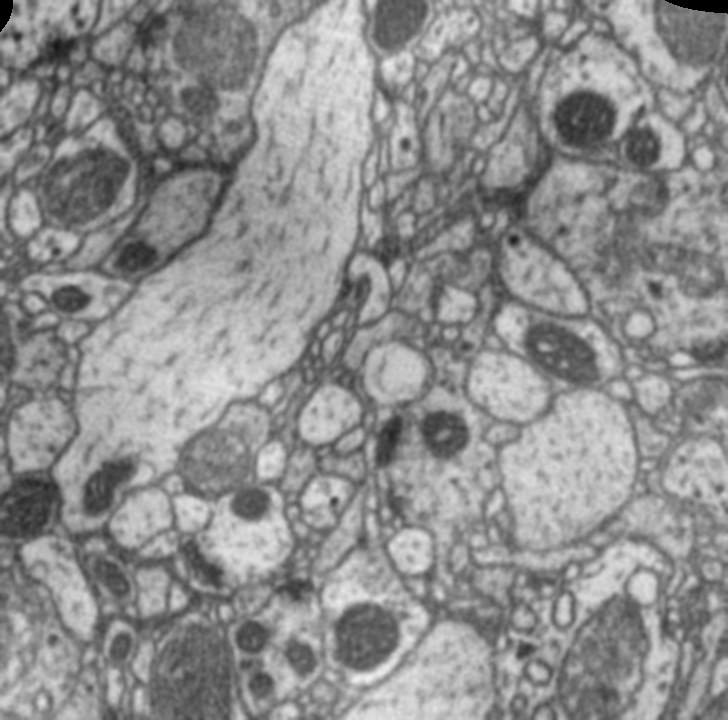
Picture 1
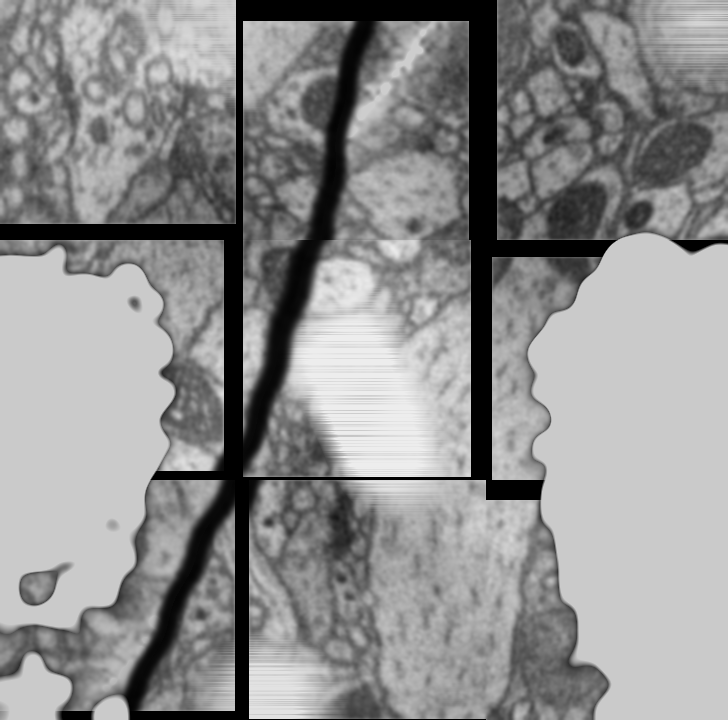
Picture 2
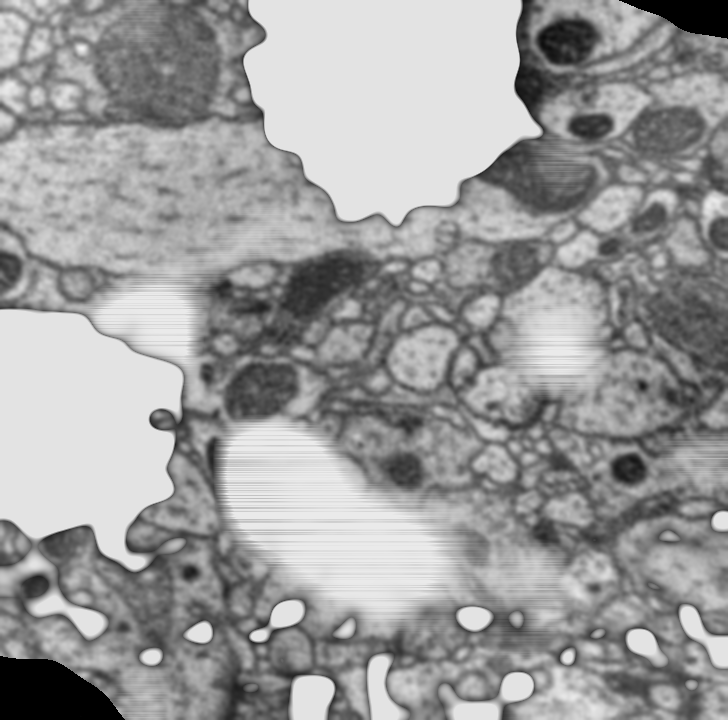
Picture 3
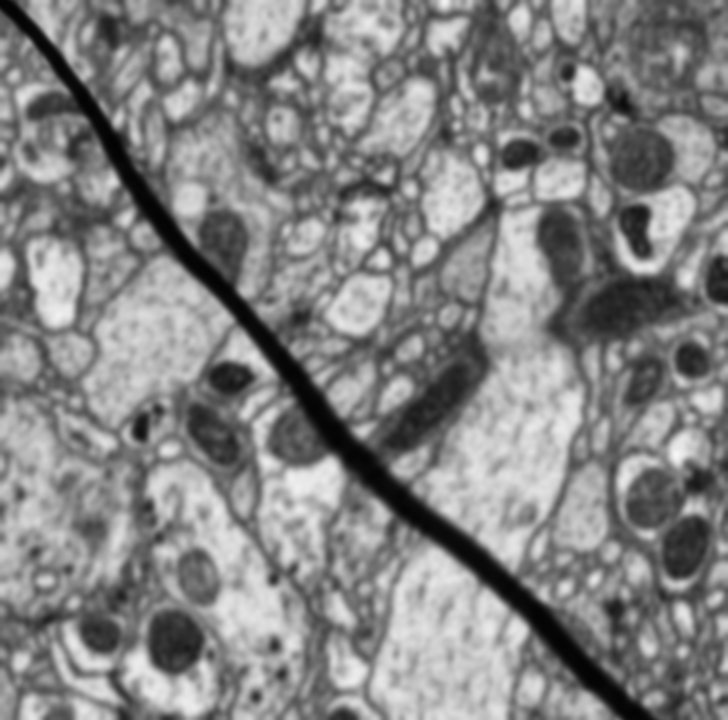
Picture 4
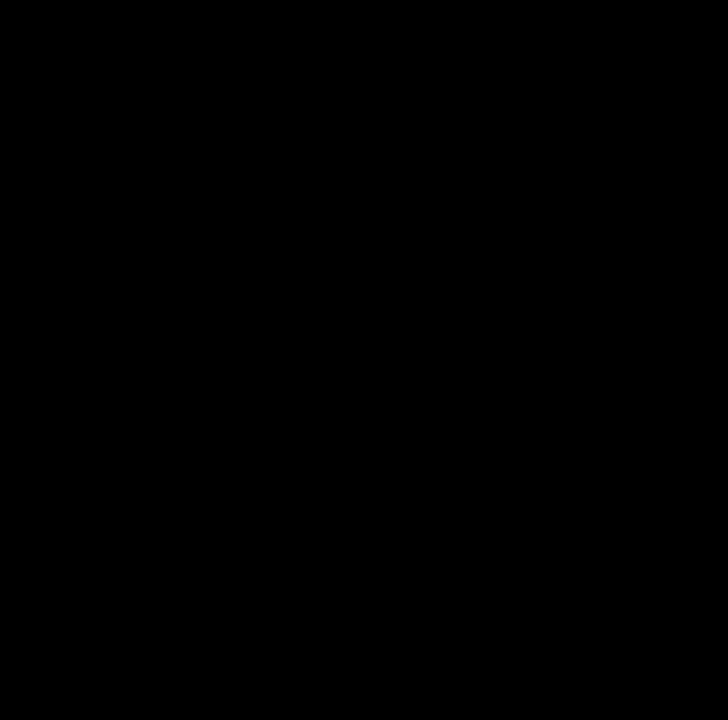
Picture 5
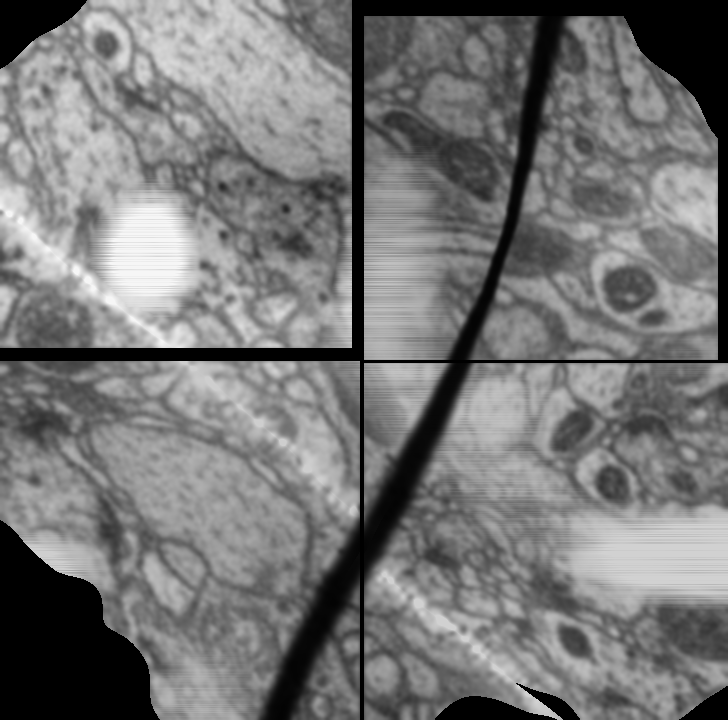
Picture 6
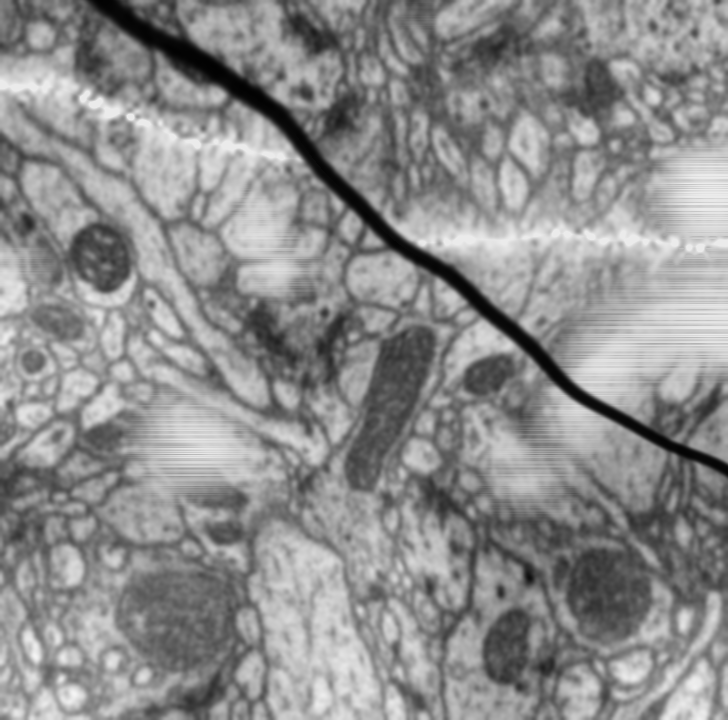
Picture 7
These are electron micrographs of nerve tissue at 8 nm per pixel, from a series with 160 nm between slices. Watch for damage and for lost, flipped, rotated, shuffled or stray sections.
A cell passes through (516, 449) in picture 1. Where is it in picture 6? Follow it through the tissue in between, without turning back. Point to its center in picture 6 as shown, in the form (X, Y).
(186, 489)

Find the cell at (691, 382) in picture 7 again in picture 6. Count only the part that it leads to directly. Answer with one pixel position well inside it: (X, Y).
(170, 592)

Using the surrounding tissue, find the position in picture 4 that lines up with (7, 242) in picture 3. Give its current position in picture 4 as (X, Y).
(382, 713)

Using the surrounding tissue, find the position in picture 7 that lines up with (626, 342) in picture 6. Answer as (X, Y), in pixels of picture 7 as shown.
(120, 196)

